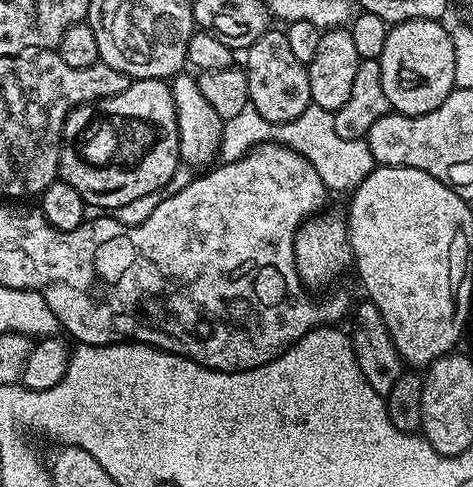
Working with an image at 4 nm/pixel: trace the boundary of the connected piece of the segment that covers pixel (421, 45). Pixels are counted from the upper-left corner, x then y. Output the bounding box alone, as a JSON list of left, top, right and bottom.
[380,19,455,115]

